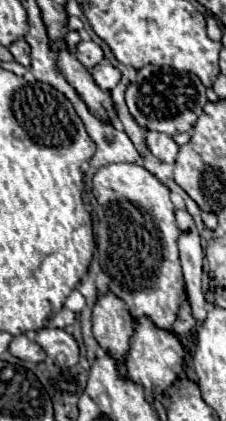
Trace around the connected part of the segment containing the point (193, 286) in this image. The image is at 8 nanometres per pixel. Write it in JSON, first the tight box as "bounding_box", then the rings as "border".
{"bounding_box":[176,209,206,321],"border":[[[176,209],[176,223],[180,229],[178,249],[180,249],[180,263],[182,263],[182,273],[186,281],[186,291],[190,291],[190,303],[194,303],[194,317],[202,321],[206,319],[206,299],[200,287],[202,259],[204,259],[200,235],[186,209]]]}

